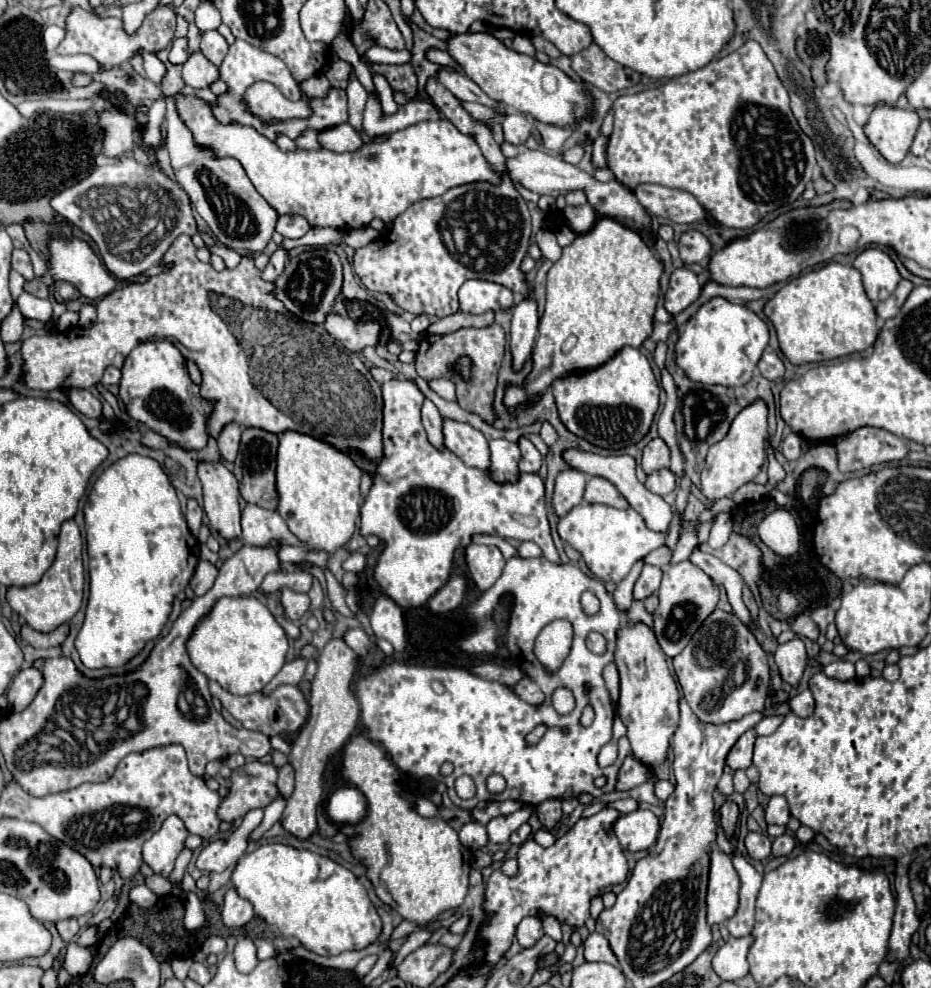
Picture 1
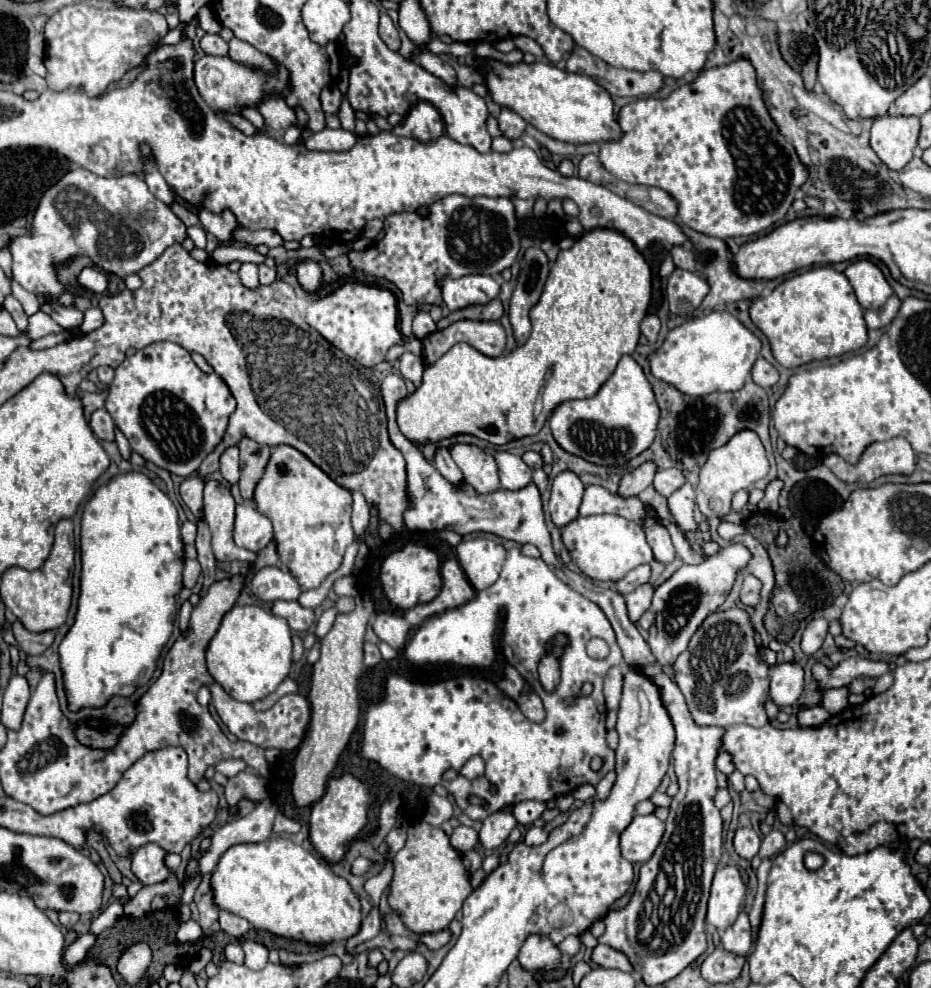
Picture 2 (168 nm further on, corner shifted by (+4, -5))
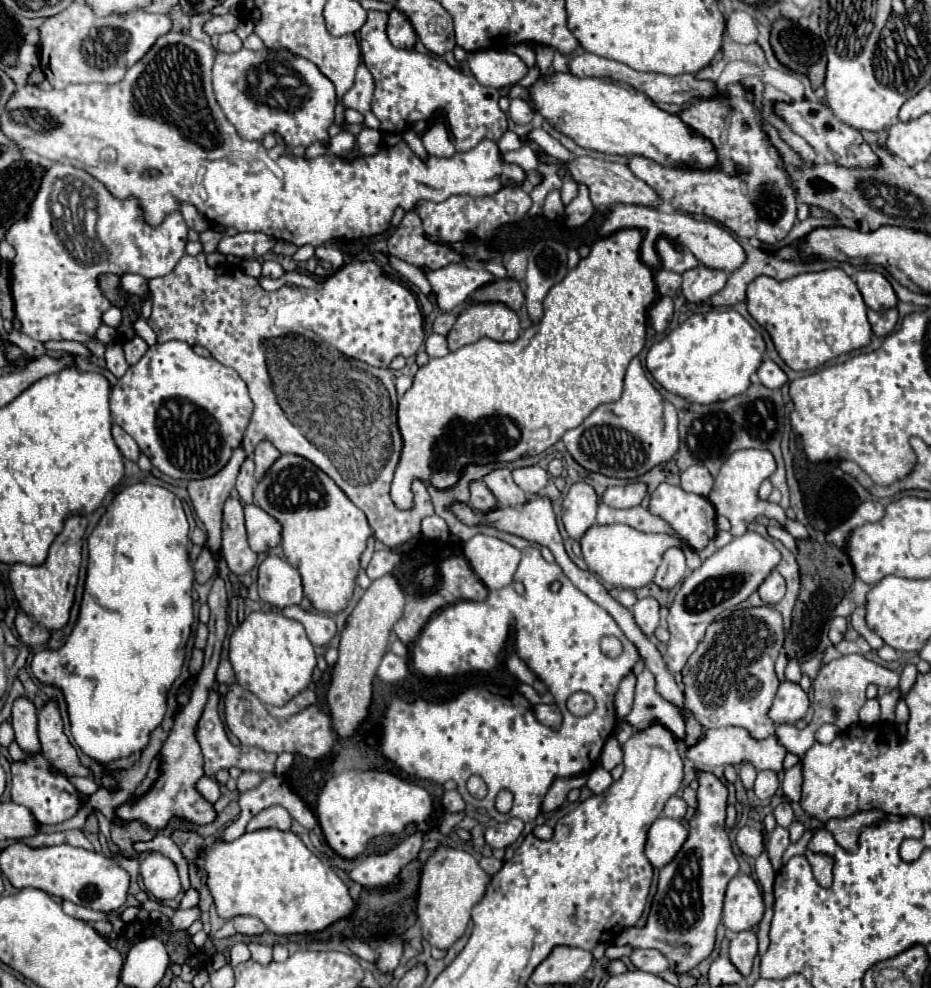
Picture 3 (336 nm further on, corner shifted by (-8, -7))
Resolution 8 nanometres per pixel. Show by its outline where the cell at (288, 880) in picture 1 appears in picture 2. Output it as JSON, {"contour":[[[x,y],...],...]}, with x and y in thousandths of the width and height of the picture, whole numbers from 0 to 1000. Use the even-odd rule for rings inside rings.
{"contour":[[[305,847],[249,855],[226,888],[230,916],[266,930],[275,940],[327,954],[361,954],[385,944],[387,912],[376,894]]]}

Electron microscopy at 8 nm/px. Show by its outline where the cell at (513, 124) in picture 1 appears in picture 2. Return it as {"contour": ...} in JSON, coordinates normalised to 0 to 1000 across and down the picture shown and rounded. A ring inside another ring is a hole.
{"contour":[[[539,108],[539,114],[537,114],[537,118],[535,118],[535,124],[537,124],[537,131],[541,133],[541,137],[544,137],[546,141],[556,141],[556,139],[563,137],[565,122],[563,122],[556,114],[552,114],[550,110]]]}

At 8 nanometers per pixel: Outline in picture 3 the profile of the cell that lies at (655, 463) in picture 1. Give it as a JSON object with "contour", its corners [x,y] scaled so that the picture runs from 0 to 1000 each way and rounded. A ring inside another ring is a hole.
{"contour":[[[683,487],[683,489],[670,491],[670,493],[651,495],[651,499],[644,503],[644,507],[649,507],[655,513],[662,513],[662,515],[675,515],[675,513],[687,511],[694,501],[696,501],[694,489]]]}

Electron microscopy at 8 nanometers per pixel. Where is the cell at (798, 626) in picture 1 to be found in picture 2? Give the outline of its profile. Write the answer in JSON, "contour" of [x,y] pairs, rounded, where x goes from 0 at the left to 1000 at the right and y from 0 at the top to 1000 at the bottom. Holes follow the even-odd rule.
{"contour":[[[874,627],[861,643],[861,659],[866,663],[876,661],[883,655],[883,649],[885,649],[887,641],[889,641],[889,629],[887,627]]]}

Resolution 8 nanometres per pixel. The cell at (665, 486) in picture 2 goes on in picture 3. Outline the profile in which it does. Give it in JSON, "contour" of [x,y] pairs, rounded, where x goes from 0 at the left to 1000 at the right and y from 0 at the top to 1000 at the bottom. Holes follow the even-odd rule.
{"contour":[[[743,471],[737,477],[733,477],[733,481],[730,481],[730,493],[739,499],[748,499],[754,503],[760,503],[765,489],[767,489],[765,481],[754,471]]]}

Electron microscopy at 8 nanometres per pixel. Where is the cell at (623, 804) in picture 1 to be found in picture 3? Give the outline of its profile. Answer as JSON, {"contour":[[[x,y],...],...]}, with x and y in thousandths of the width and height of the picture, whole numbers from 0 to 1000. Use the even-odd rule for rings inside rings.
{"contour":[[[720,807],[713,815],[713,821],[711,821],[713,827],[720,827],[720,829],[733,829],[737,825],[737,813],[735,809],[730,807]]]}

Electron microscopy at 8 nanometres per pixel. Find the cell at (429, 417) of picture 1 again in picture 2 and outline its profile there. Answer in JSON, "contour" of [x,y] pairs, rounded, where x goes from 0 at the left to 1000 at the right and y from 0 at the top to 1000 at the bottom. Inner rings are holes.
{"contour":[[[470,454],[468,465],[466,465],[466,473],[473,477],[473,481],[477,481],[477,485],[481,485],[483,489],[490,489],[490,493],[494,493],[494,489],[501,489],[496,477],[488,469],[488,465],[483,463],[481,454]]]}

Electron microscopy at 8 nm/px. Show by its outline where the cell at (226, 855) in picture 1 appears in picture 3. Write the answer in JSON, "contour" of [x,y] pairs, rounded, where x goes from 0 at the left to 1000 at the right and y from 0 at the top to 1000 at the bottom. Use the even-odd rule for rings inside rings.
{"contour":[[[301,815],[288,817],[279,821],[264,837],[264,841],[277,841],[277,839],[299,839],[299,841],[309,841],[309,821]]]}

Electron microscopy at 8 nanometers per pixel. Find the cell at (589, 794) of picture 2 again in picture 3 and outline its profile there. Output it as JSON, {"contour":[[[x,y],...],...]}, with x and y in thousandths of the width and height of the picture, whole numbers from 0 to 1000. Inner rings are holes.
{"contour":[[[640,776],[640,778],[632,784],[632,790],[629,790],[629,797],[632,797],[638,805],[649,803],[655,795],[657,795],[657,784],[655,784],[651,778],[647,778],[647,776]]]}

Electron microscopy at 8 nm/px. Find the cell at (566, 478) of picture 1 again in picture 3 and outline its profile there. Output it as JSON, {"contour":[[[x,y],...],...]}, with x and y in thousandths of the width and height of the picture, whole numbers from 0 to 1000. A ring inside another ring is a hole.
{"contour":[[[623,487],[612,493],[604,509],[604,529],[614,546],[623,546],[640,529],[640,513],[642,501],[632,489]]]}

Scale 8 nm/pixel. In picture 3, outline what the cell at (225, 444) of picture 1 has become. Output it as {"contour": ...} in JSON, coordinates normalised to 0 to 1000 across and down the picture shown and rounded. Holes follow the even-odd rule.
{"contour":[[[264,463],[264,467],[258,473],[256,485],[253,485],[253,495],[258,499],[258,505],[262,509],[271,509],[271,497],[273,497],[275,485],[273,485],[273,465]]]}

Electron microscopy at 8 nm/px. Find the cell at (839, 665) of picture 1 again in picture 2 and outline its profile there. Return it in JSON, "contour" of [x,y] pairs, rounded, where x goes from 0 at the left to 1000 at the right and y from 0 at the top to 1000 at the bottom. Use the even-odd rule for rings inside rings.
{"contour":[[[892,697],[883,703],[883,714],[892,724],[898,724],[911,716],[911,699],[909,697]]]}

